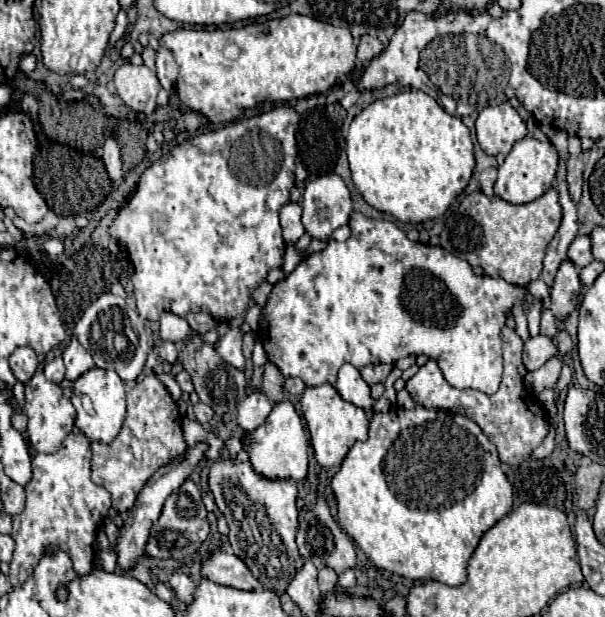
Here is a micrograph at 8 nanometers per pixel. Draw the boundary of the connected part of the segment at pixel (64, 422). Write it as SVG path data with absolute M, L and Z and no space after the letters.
M40 371L28 381L24 383L26 389L26 415L28 415L28 437L30 437L30 445L32 449L40 451L40 453L52 453L60 449L60 443L64 441L64 437L72 431L74 419L76 419L76 409L70 403L70 399L64 397L62 389L48 381Z

